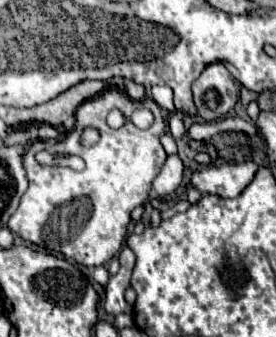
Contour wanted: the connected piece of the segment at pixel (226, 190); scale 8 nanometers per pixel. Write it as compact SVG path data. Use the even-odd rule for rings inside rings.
M252 160L240 164L204 166L192 174L192 184L206 194L216 194L220 198L236 198L252 182L258 168L260 166Z

